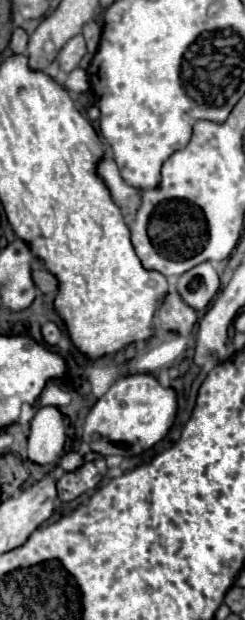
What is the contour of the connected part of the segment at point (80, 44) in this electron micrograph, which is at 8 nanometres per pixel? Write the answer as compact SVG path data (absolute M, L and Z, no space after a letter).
M76 34L74 38L70 38L64 48L58 54L58 64L64 72L72 72L74 68L78 68L78 62L82 60L82 56L86 54L86 42L82 34Z

